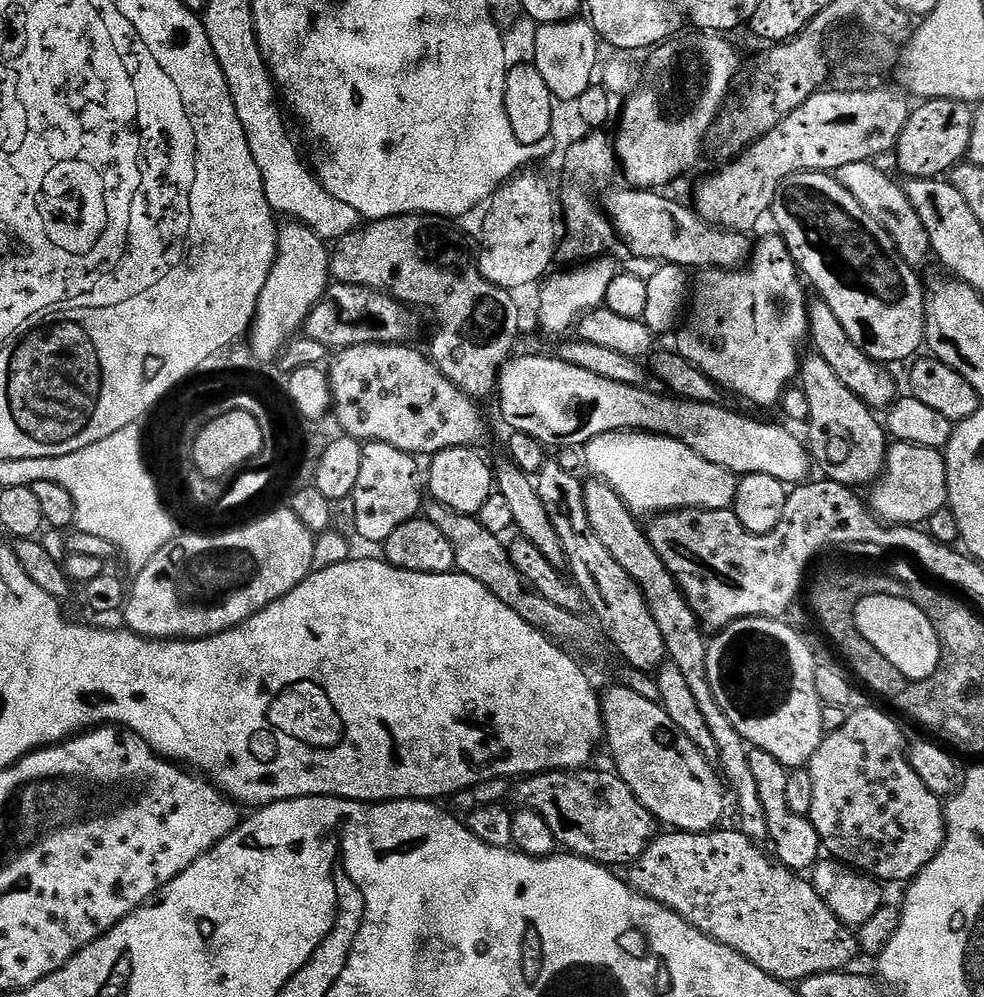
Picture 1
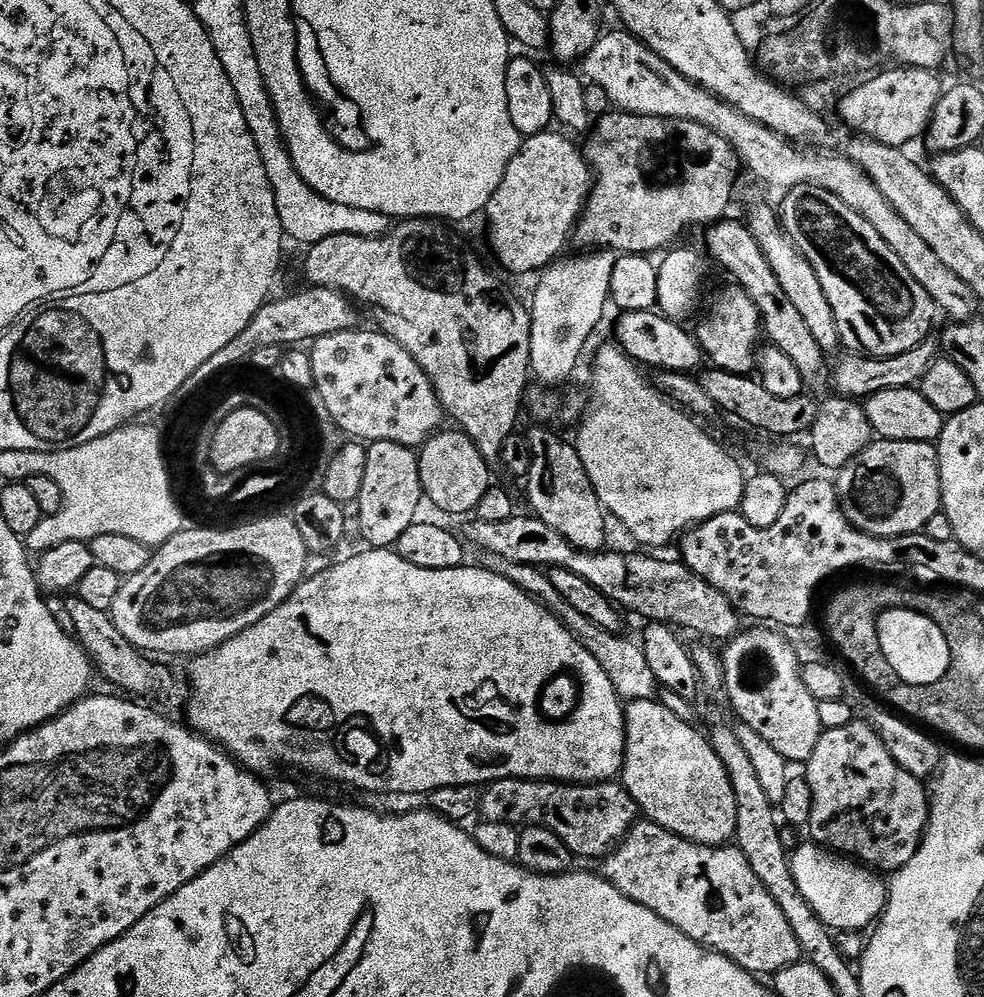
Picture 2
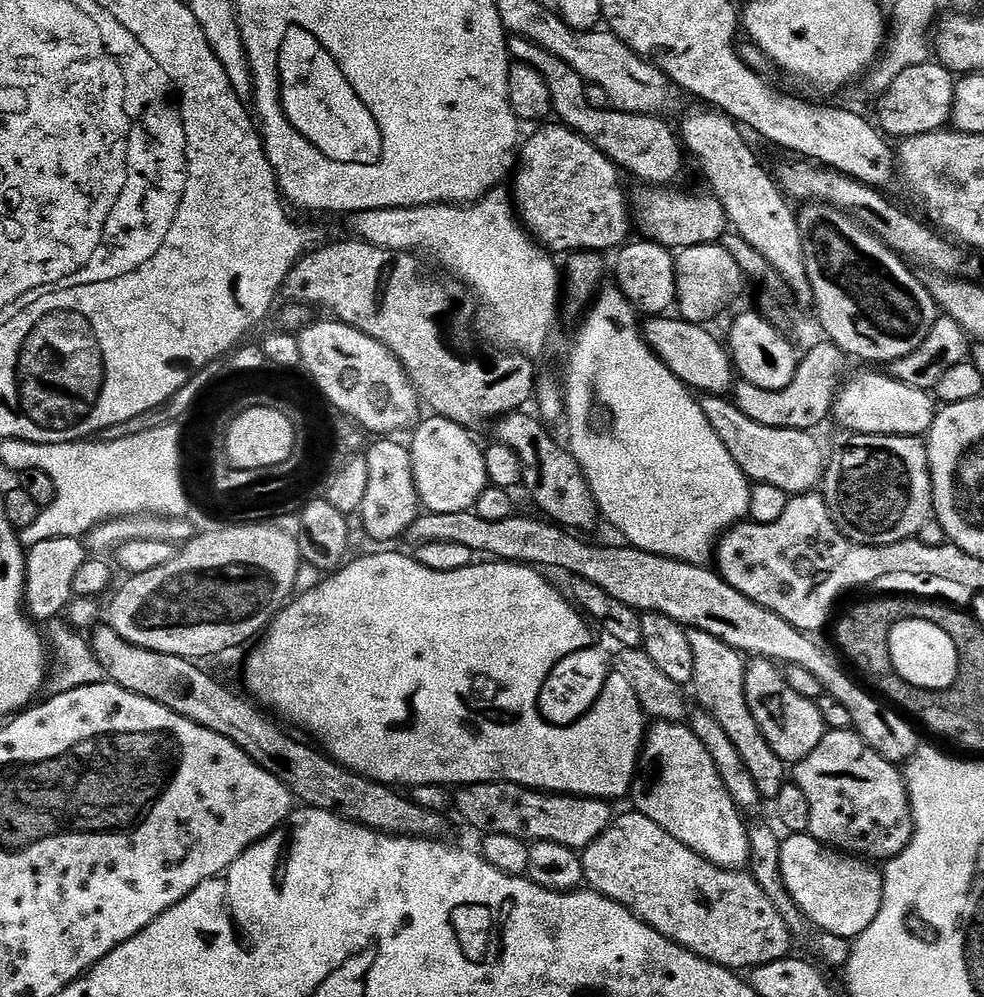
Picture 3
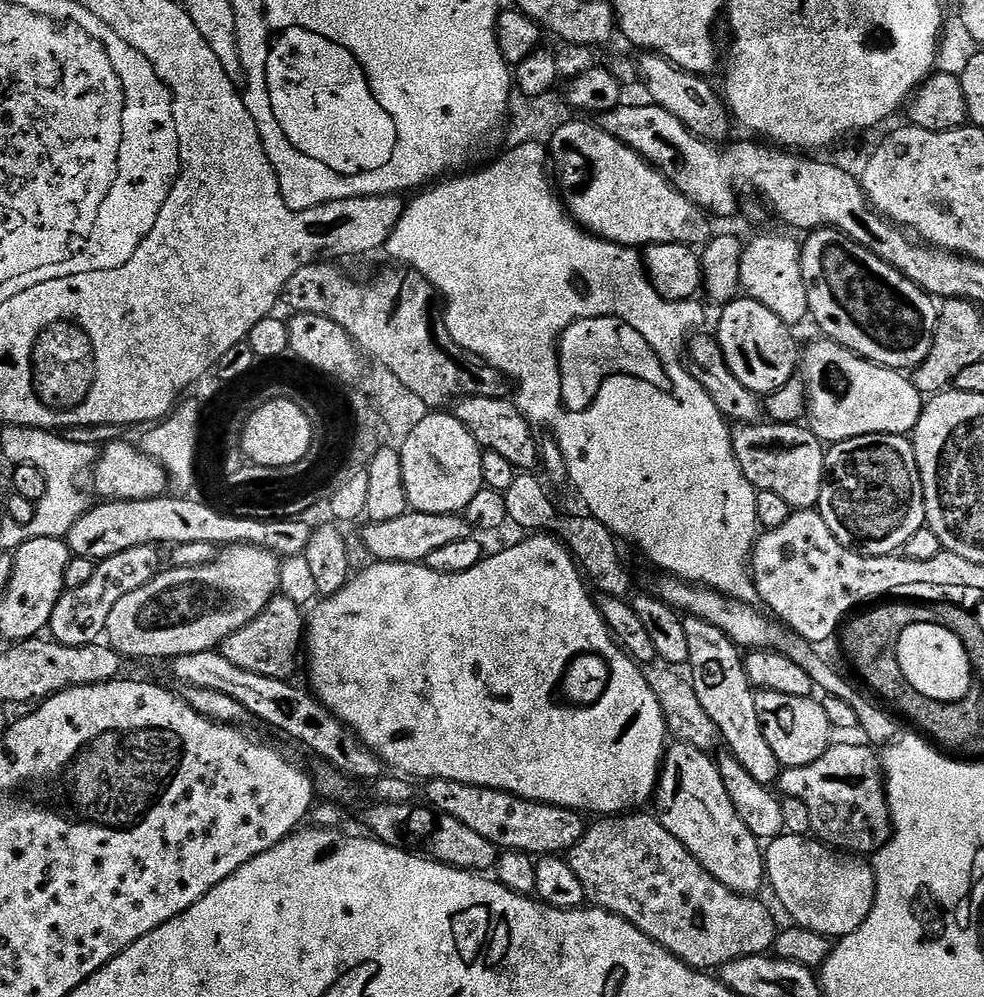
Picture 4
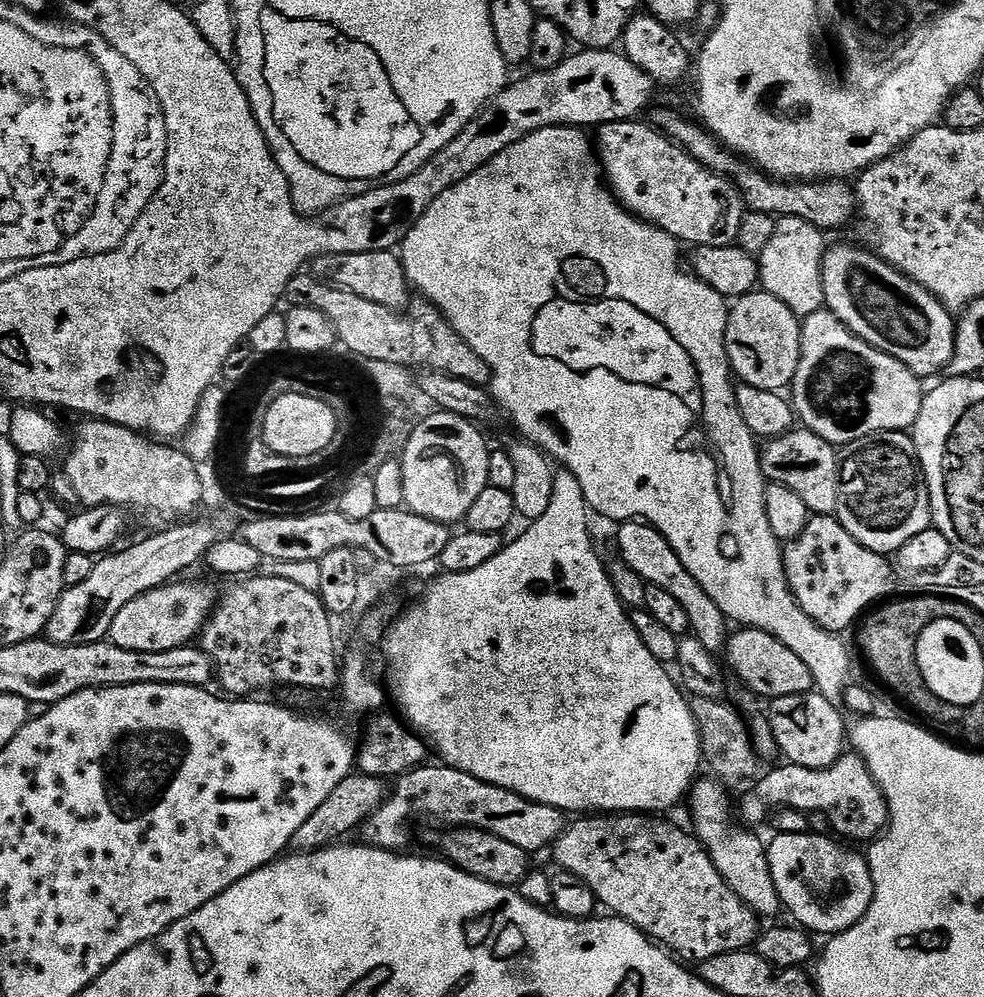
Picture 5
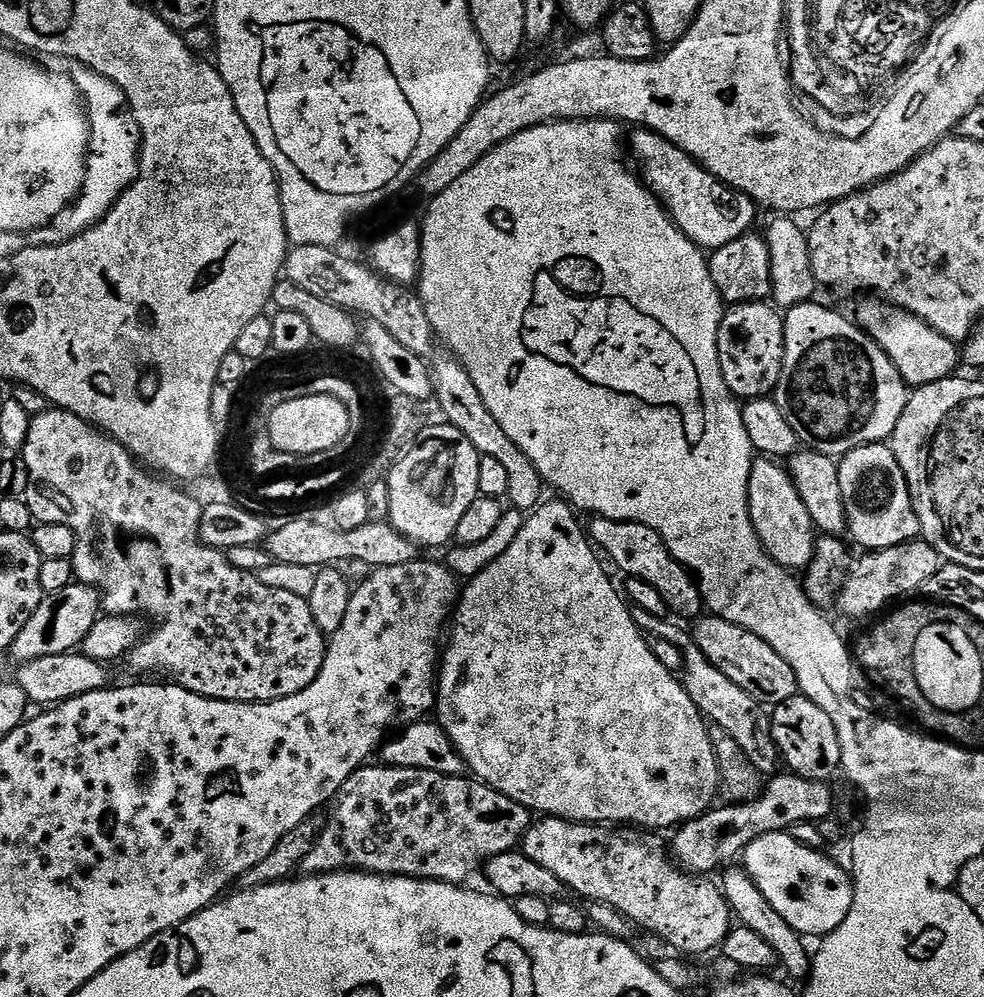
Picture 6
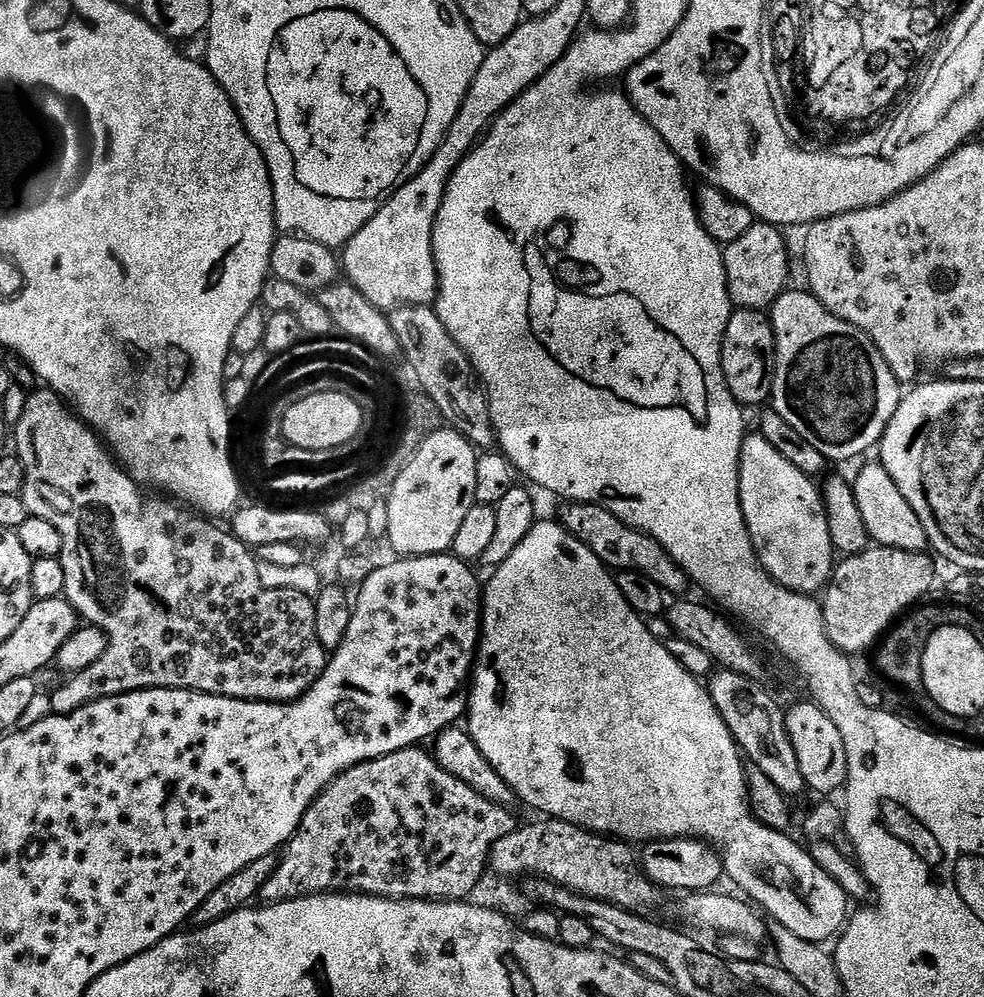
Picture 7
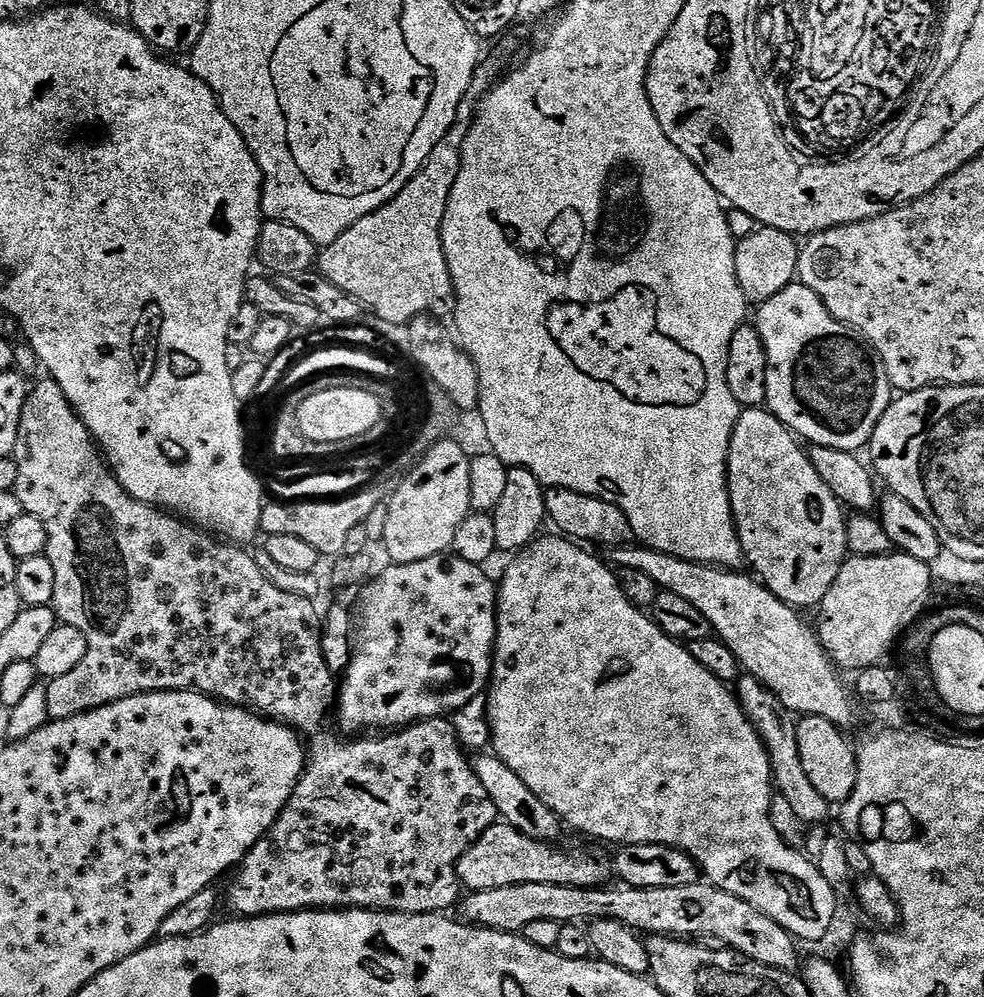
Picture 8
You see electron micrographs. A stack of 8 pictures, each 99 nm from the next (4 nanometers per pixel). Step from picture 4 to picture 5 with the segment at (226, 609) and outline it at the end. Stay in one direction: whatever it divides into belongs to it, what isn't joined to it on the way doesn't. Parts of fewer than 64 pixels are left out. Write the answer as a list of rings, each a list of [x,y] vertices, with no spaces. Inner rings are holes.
[[[180,583],[163,584],[134,598],[134,602],[126,602],[118,610],[107,639],[122,650],[134,652],[161,652],[191,645],[205,622],[208,596],[196,584]]]

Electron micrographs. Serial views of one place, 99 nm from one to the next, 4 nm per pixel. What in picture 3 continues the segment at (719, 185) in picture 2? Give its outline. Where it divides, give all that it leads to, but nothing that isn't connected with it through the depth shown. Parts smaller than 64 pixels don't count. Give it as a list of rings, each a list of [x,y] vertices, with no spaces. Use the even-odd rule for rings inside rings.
[[[652,190],[640,196],[640,220],[638,216],[638,232],[643,239],[652,240],[669,250],[681,250],[688,247],[702,246],[703,244],[719,244],[725,233],[729,231],[728,215],[715,196],[695,196],[688,192],[670,192],[674,190]]]

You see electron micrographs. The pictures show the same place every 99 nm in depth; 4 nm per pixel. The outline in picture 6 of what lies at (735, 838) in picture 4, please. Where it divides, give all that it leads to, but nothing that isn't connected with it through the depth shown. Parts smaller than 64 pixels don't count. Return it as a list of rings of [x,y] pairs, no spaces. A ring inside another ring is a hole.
[[[729,867],[723,876],[722,891],[732,908],[733,917],[743,927],[749,928],[755,934],[760,934],[773,947],[781,969],[784,967],[794,979],[803,981],[812,971],[812,956],[810,948],[808,952],[807,946],[804,945],[807,944],[805,937],[791,928],[782,918],[782,914],[778,914],[778,910],[774,910],[774,906],[770,906],[770,902],[766,902],[762,890],[758,890],[758,886],[743,867]]]

